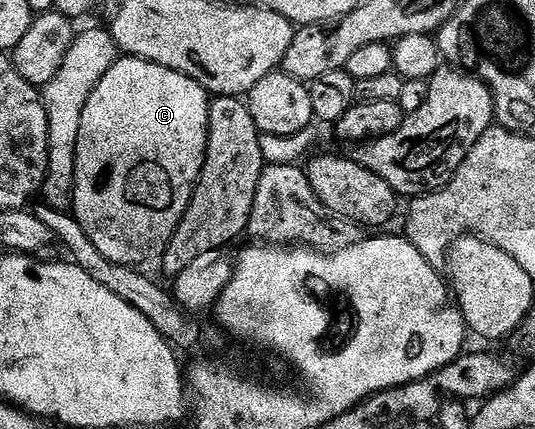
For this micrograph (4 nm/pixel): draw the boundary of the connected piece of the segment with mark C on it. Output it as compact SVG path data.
M120 56L81 112L73 213L101 256L138 267L167 247L207 155L211 102L197 80L144 58Z

